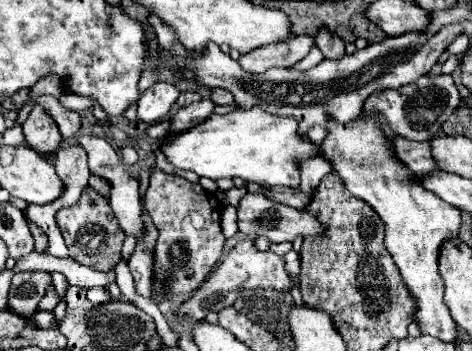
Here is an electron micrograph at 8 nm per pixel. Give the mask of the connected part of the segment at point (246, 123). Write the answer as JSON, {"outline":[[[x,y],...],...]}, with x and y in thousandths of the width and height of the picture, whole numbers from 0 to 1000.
{"outline":[[[555,308],[513,313],[487,325],[449,325],[441,342],[386,376],[381,387],[343,405],[343,433],[356,462],[386,484],[407,484],[436,507],[513,507],[551,530],[636,530],[636,462],[674,439],[674,422],[636,387],[631,348],[619,330],[581,330]]]}

